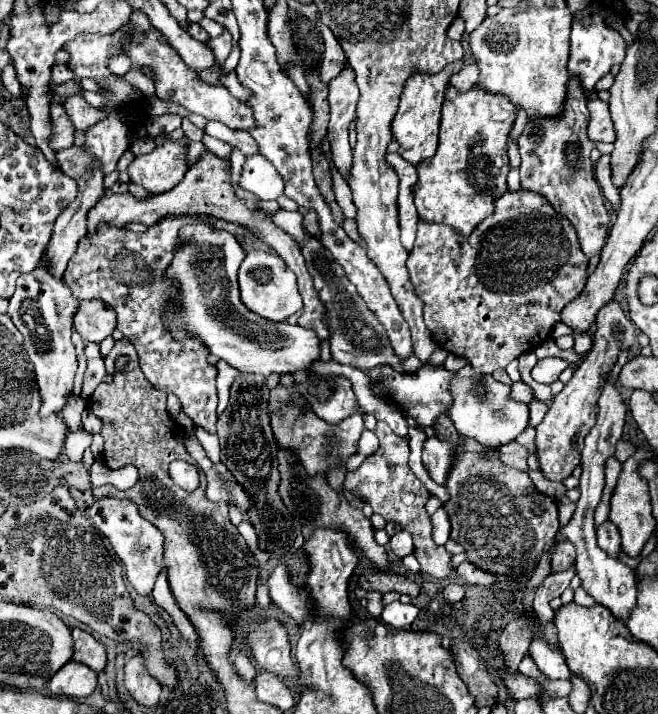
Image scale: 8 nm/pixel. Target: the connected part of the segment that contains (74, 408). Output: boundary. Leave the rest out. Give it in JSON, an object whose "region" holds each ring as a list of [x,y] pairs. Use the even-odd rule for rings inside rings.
{"region":[[[69,393],[65,399],[65,405],[61,409],[61,417],[65,419],[65,423],[69,425],[71,431],[77,431],[77,427],[81,425],[83,409],[85,409],[85,399],[79,399],[75,393]]]}

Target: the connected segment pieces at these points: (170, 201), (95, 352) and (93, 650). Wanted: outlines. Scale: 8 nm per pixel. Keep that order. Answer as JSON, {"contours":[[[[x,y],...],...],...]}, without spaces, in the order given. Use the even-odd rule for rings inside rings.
{"contours":[[[[205,151],[203,159],[197,159],[191,165],[191,169],[185,173],[183,181],[167,193],[161,193],[161,195],[147,193],[147,199],[135,199],[129,191],[105,195],[89,211],[89,233],[93,233],[99,223],[111,223],[115,227],[123,227],[125,223],[143,223],[143,225],[151,227],[167,215],[213,215],[217,219],[235,223],[239,227],[247,227],[255,237],[259,237],[263,243],[267,243],[271,249],[275,249],[277,255],[297,275],[299,293],[303,297],[303,313],[299,317],[299,325],[307,327],[307,329],[313,329],[319,335],[319,339],[329,341],[331,329],[327,327],[327,311],[323,311],[323,301],[315,295],[313,279],[311,279],[311,275],[305,267],[305,257],[301,253],[301,247],[295,243],[295,239],[291,239],[291,235],[287,235],[285,231],[279,231],[279,227],[275,227],[275,223],[271,223],[267,213],[261,211],[261,207],[255,201],[239,199],[235,195],[235,189],[231,185],[231,165],[229,165],[229,161],[223,161],[215,153]]],[[[87,343],[85,355],[87,355],[87,371],[83,377],[81,397],[89,397],[105,377],[105,365],[103,365],[103,357],[99,355],[99,345]]],[[[73,629],[73,641],[75,641],[75,655],[73,661],[85,663],[93,671],[103,671],[107,665],[107,651],[105,647],[87,631]]]]}

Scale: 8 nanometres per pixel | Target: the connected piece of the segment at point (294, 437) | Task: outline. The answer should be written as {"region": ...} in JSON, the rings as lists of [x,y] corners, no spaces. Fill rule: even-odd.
{"region":[[[287,407],[283,411],[273,413],[271,415],[271,427],[273,427],[277,443],[293,449],[299,455],[299,459],[301,459],[301,463],[309,475],[315,475],[315,473],[325,475],[329,467],[347,461],[349,455],[355,453],[357,441],[365,429],[363,417],[359,411],[351,417],[347,417],[343,423],[331,425],[331,423],[319,419],[313,411],[301,411],[295,407]]]}

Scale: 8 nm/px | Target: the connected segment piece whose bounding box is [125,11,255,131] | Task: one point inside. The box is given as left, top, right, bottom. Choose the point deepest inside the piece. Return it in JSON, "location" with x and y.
{"location":[174,81]}

